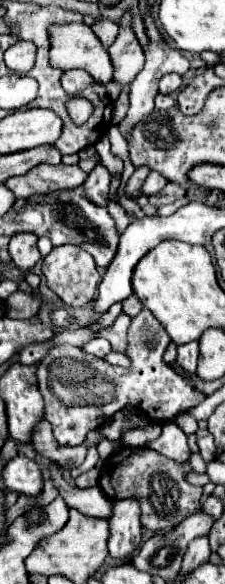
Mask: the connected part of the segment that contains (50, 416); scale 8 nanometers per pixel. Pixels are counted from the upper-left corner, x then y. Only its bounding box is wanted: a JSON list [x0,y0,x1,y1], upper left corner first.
[37,308,205,446]

